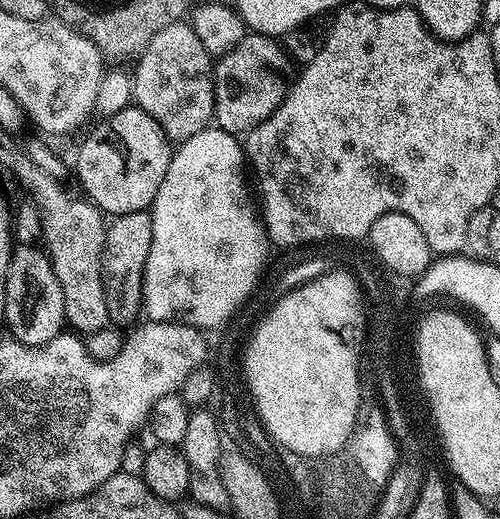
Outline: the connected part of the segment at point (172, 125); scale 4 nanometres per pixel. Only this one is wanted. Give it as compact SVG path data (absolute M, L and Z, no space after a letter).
M176 23L157 31L134 65L134 104L163 128L168 141L187 141L212 124L215 115L213 58L201 47L201 39L197 39L190 24Z

